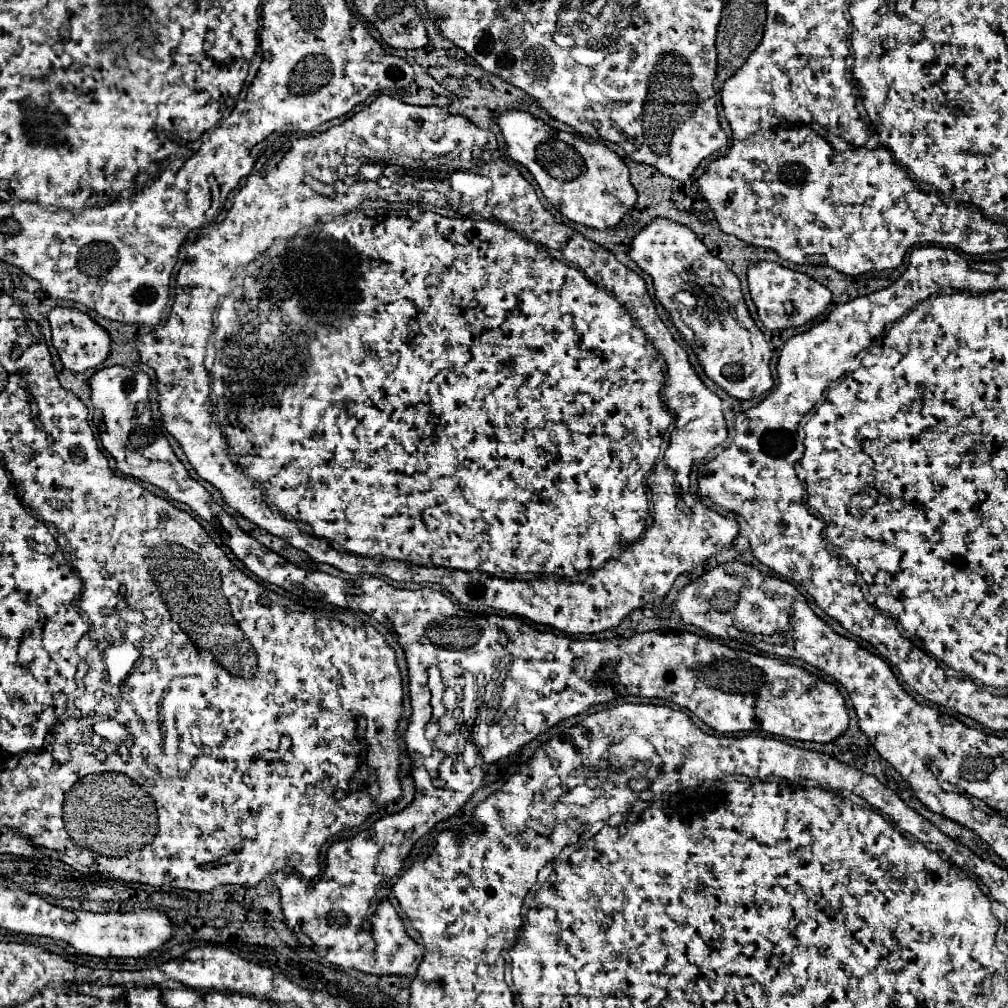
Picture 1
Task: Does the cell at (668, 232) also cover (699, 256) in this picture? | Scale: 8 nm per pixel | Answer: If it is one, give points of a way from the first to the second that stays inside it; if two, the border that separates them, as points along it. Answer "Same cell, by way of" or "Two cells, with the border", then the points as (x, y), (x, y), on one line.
Same cell, by way of (681, 240)

